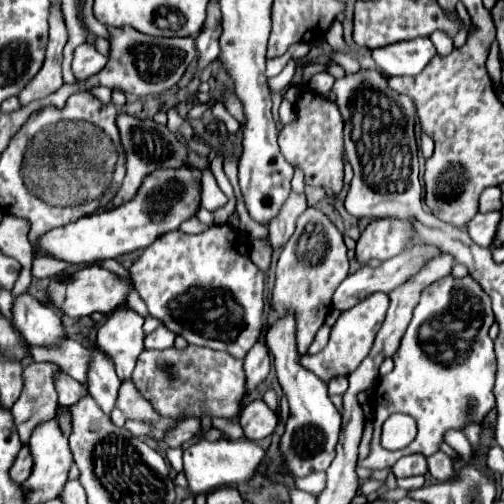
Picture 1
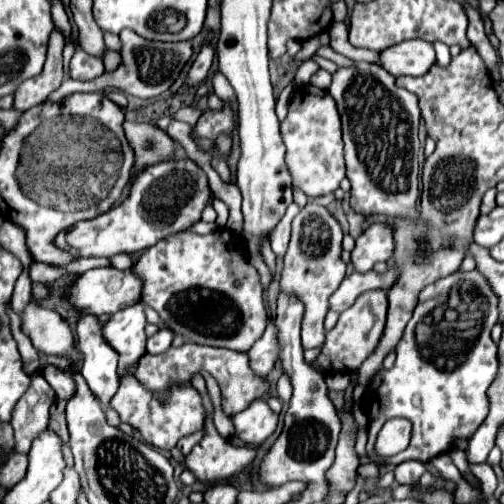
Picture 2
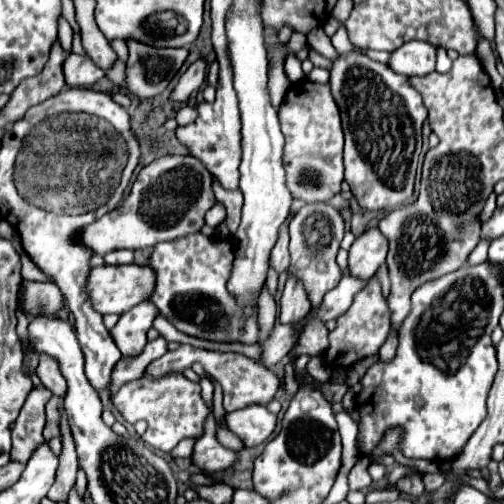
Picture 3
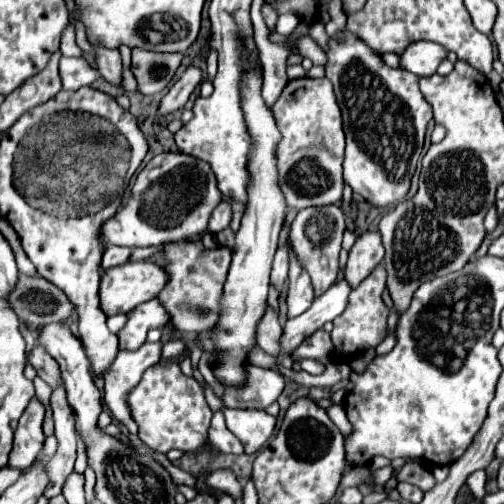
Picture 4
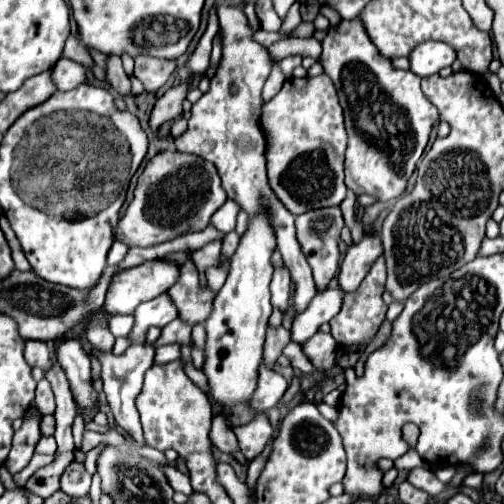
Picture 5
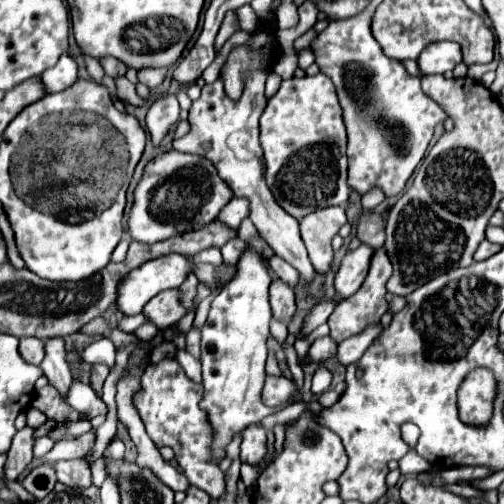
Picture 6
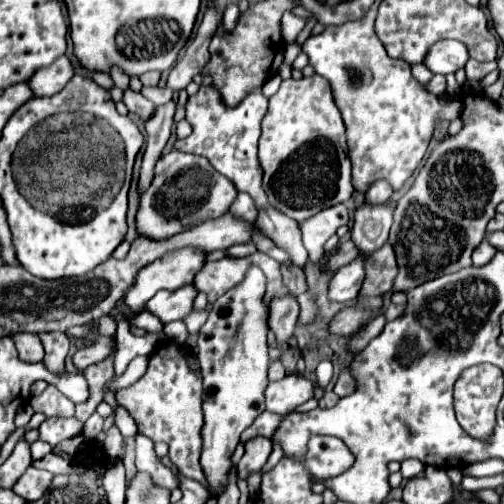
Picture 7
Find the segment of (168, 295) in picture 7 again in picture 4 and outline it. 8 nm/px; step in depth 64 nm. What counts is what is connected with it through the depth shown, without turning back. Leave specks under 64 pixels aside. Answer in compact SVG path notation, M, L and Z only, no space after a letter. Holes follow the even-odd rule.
M148 300L144 304L138 304L132 312L128 312L128 322L118 332L120 350L136 350L146 342L146 334L152 328L162 328L168 324L168 312L160 308L160 302Z

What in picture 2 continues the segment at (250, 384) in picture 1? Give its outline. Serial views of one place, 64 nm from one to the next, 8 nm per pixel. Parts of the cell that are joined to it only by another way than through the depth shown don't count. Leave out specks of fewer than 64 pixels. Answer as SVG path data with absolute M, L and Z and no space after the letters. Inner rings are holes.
M272 322L268 324L266 332L262 334L262 338L246 352L250 358L250 368L254 370L256 376L266 378L268 372L274 368L278 356L278 344L276 344L276 328L272 328Z

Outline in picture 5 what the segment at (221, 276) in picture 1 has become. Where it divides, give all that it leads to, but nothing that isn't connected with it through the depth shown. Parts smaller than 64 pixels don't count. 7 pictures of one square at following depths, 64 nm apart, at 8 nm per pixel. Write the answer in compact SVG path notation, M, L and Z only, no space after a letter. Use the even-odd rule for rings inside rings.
M188 258L180 264L180 278L172 288L168 288L168 296L178 308L178 318L188 326L196 326L210 318L216 292L200 282L200 272L192 258Z

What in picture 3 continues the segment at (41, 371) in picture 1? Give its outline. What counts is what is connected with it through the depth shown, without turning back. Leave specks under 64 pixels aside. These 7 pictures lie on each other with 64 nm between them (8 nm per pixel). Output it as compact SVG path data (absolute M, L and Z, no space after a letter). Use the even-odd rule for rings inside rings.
M40 384L34 386L32 392L28 394L28 400L24 402L14 428L12 428L12 460L20 460L22 464L28 462L28 456L36 450L36 444L44 440L42 430L46 424L46 402L52 398L52 392Z

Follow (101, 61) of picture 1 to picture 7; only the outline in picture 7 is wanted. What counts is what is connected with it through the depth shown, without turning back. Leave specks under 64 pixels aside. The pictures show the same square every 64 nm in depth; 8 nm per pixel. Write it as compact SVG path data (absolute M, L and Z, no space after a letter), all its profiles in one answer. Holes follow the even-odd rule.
M60 56L54 64L36 72L36 76L28 80L28 84L36 96L52 96L60 92L72 76L74 76L72 62L68 60L68 56Z

